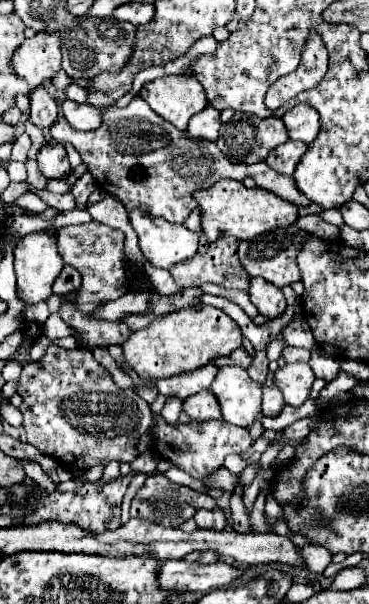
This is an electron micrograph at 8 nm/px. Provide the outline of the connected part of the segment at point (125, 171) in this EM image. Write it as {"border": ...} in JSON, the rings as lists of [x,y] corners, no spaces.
{"border":[[[136,97],[124,109],[104,109],[102,127],[94,131],[76,131],[66,119],[58,119],[50,127],[50,137],[56,141],[72,143],[102,189],[118,197],[128,211],[134,207],[144,207],[148,209],[148,213],[164,217],[166,221],[176,225],[182,225],[188,219],[188,213],[196,207],[192,193],[208,189],[224,177],[236,181],[252,177],[258,187],[274,191],[276,195],[296,203],[298,207],[308,205],[308,199],[302,197],[302,193],[296,189],[292,177],[278,175],[264,161],[252,165],[232,163],[222,151],[218,151],[216,143],[194,141],[194,137],[190,137],[186,131],[176,129],[172,123],[166,123],[140,97]]]}

